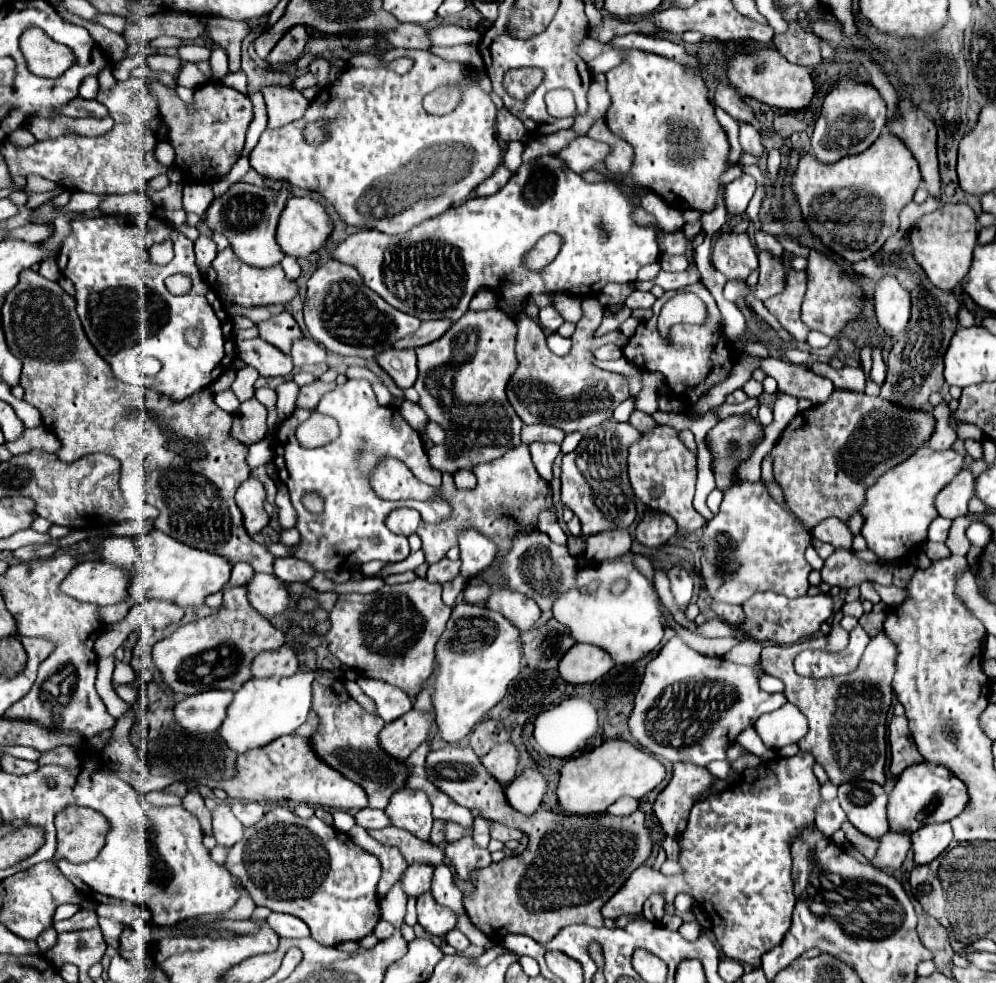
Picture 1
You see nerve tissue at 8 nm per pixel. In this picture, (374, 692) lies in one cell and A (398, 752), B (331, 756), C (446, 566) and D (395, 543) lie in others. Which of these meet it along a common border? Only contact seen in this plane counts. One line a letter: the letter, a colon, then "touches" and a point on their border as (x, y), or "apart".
A: touches (400, 716)
B: touches (379, 717)
C: apart
D: apart

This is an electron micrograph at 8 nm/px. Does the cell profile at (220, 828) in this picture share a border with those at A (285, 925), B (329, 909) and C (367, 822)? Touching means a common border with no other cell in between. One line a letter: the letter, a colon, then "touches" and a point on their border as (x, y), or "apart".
A: apart
B: touches (238, 841)
C: apart

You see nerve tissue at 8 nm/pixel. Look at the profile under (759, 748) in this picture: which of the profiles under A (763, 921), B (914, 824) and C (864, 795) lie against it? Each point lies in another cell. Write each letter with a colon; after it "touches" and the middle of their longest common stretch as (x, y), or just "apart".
A: touches (770, 760)
B: apart
C: apart

